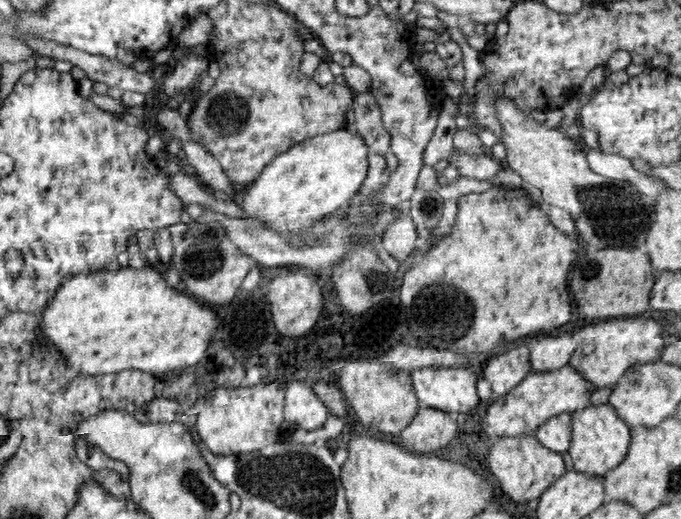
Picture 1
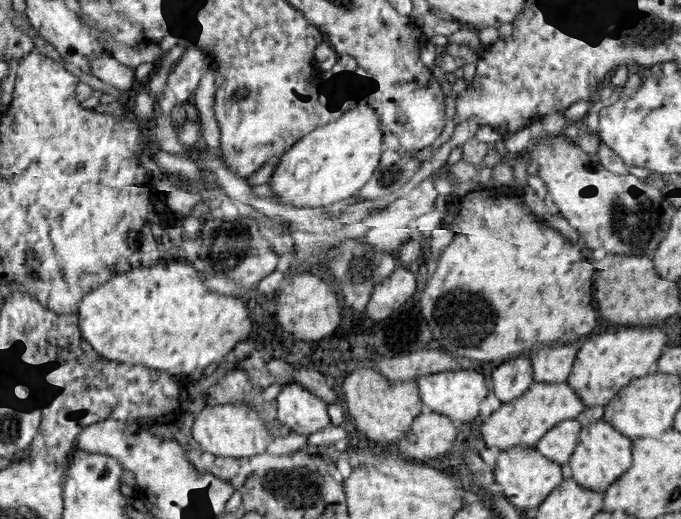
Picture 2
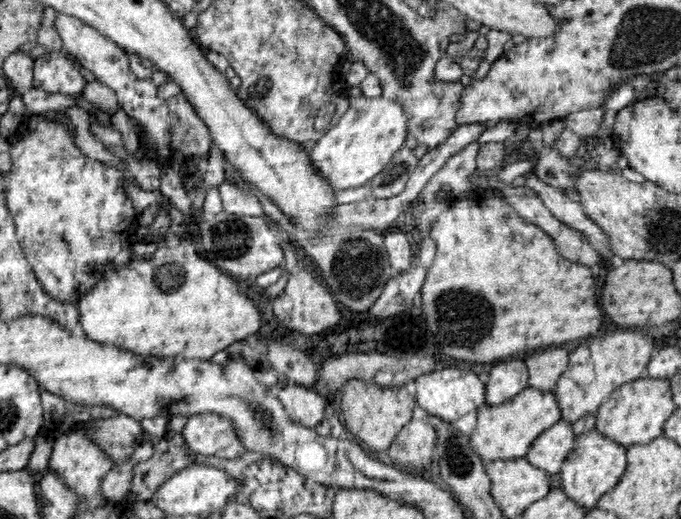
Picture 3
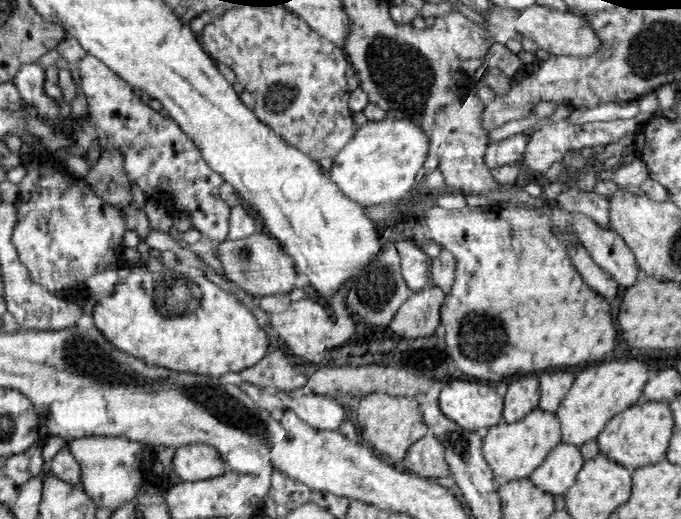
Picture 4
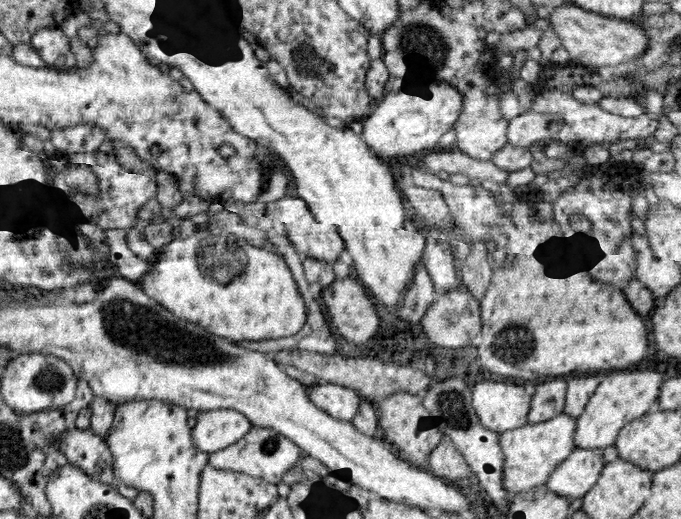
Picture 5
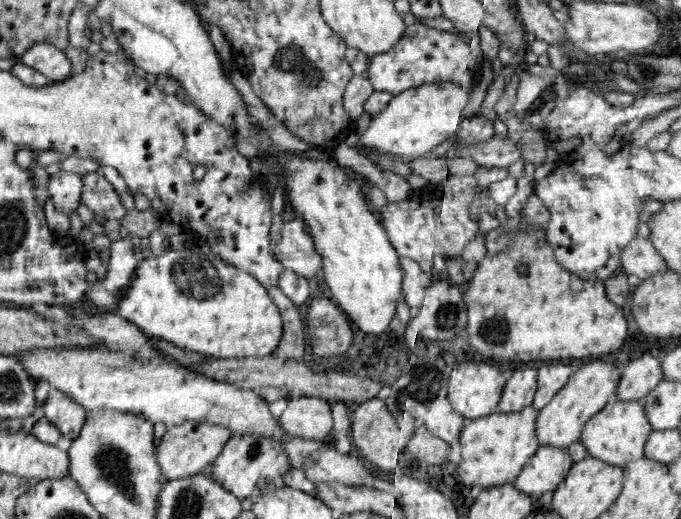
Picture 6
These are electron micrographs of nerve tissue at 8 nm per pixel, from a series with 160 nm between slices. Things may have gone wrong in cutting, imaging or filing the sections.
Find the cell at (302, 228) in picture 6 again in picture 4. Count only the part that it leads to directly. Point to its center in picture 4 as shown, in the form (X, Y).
(259, 264)

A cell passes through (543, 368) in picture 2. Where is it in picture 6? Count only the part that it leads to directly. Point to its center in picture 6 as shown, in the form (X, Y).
(551, 379)

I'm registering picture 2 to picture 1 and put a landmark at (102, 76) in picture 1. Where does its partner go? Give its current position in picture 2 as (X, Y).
(102, 74)

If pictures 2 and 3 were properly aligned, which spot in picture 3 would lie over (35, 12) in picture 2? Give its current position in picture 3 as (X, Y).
(42, 13)

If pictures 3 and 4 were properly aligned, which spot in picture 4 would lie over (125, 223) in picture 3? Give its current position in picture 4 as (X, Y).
(124, 246)

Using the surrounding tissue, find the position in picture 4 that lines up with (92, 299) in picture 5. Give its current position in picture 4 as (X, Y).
(53, 329)

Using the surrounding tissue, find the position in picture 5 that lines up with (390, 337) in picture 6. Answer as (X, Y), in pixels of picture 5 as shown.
(422, 334)

